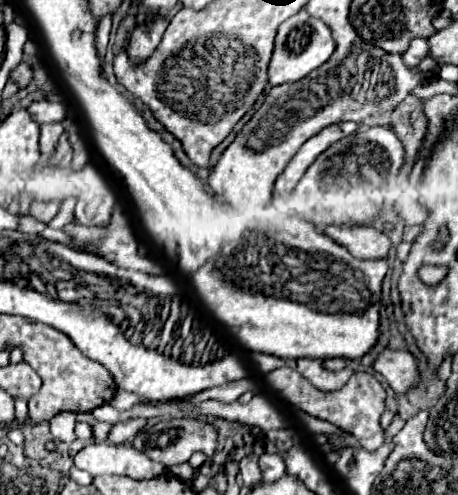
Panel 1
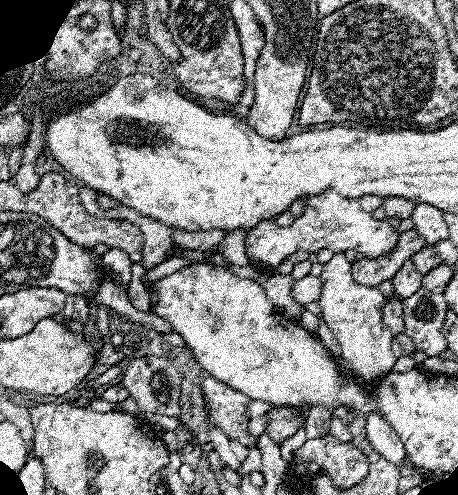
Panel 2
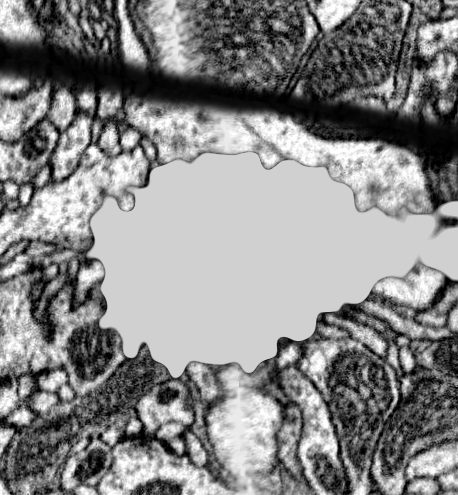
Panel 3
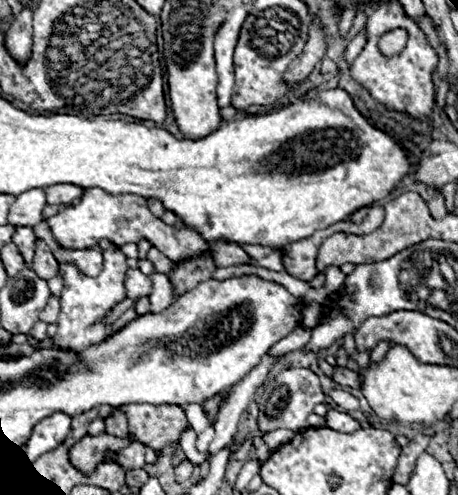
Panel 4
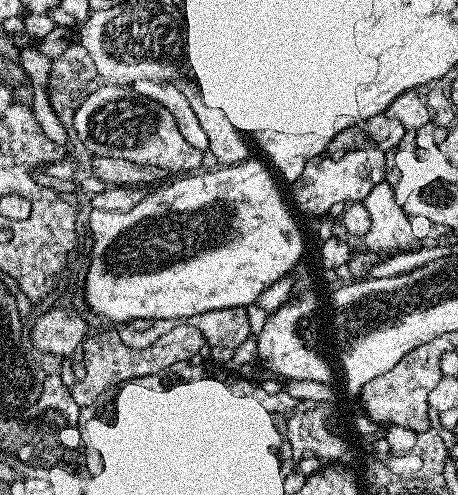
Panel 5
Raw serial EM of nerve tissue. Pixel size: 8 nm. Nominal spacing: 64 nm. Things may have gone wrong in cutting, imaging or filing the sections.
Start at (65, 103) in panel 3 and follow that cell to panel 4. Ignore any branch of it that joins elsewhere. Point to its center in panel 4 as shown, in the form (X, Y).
(13, 262)

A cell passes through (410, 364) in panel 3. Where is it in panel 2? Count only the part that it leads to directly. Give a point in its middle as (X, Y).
(54, 199)

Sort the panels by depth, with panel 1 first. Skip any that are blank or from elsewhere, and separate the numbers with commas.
1, 5, 4, 2, 3

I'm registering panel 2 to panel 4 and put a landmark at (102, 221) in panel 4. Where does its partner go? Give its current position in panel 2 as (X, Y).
(357, 230)

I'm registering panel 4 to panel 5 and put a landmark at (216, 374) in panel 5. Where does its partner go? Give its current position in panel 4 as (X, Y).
(336, 294)

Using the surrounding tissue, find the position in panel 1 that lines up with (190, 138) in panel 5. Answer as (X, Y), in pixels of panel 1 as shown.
(291, 188)

